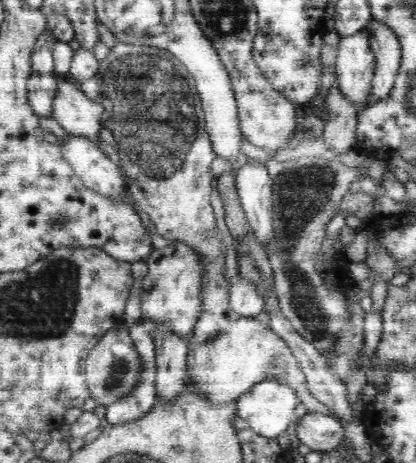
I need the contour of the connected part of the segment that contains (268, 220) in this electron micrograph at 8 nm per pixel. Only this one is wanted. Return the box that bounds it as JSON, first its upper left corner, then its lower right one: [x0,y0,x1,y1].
[236,160,276,247]

